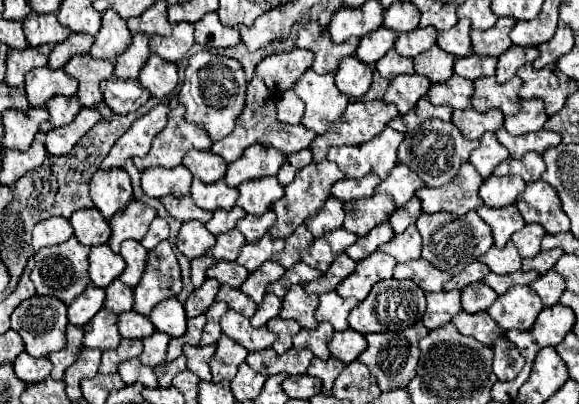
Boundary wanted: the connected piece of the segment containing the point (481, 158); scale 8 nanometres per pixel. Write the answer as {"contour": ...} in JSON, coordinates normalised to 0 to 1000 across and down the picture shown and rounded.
{"contour":[[[841,327],[834,332],[831,342],[831,361],[820,366],[813,376],[813,391],[810,401],[824,416],[824,426],[831,431],[831,441],[845,441],[851,431],[851,421],[869,401],[876,396],[879,381],[876,381],[876,366],[869,366],[865,351],[858,351],[855,332],[851,327]]]}

